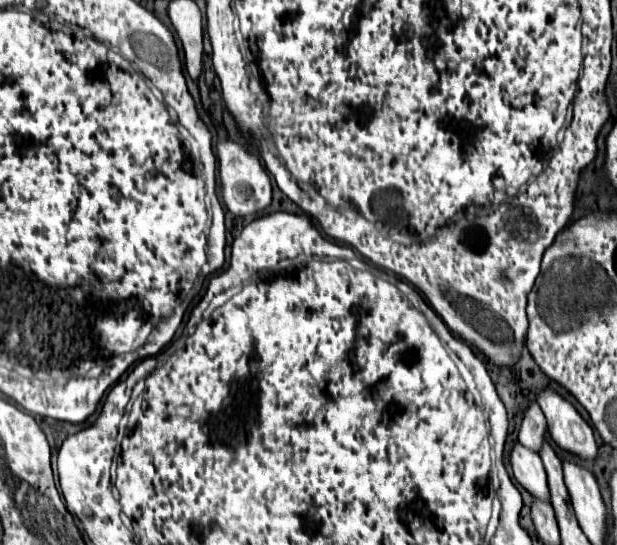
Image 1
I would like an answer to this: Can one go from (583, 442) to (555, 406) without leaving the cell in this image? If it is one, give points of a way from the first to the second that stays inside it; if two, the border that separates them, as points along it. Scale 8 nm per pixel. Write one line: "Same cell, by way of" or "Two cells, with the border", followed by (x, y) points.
Same cell, by way of (575, 447)

